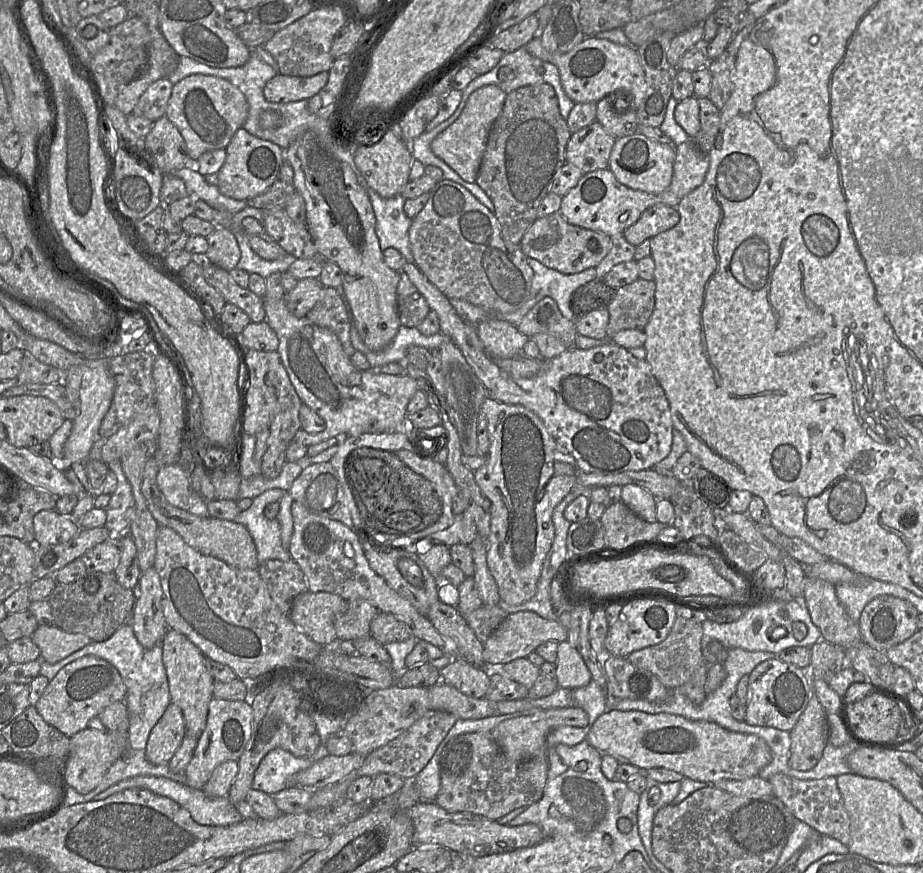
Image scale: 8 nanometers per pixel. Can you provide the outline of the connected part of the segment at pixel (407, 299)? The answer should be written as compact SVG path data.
M401 273L396 293L401 325L417 328L430 311L426 299L403 273Z

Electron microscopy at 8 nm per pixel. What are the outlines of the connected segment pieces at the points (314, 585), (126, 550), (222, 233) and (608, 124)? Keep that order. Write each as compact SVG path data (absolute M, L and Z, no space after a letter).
M293 501L291 512L294 530L288 552L291 559L303 571L307 579L308 591L336 594L347 601L366 600L373 604L379 612L392 614L399 621L405 623L418 641L429 642L440 648L445 655L460 658L455 642L440 634L424 614L393 590L370 567L359 536L354 529L340 521L314 514L297 501Z
M122 534L117 543L120 549L120 558L114 570L118 582L126 589L134 589L142 574L140 570L137 548L131 535Z
M216 228L206 239L208 242L206 256L212 264L227 271L236 268L241 251L230 229Z
M609 95L596 103L596 121L615 139L635 134L638 128L636 111L622 115L613 113L609 102L612 97L615 95Z

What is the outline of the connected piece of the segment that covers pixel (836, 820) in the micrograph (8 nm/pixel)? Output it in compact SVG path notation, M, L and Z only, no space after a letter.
M778 773L772 775L768 781L773 788L773 795L789 809L796 819L822 835L832 837L846 846L850 844L850 818L845 810L836 777L806 781Z

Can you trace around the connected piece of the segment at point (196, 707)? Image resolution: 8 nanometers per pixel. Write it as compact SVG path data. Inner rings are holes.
M173 629L166 631L161 644L171 702L178 705L182 710L186 734L198 739L205 729L209 703L214 697L214 678L206 667L206 657L185 635Z

